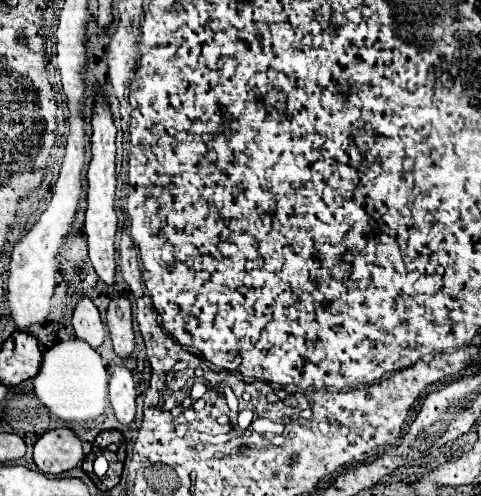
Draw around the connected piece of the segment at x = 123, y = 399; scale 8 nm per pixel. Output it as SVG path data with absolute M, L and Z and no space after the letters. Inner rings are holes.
M126 366L114 368L110 376L110 384L108 384L108 396L114 406L116 418L124 426L128 426L136 414L136 388L134 388L132 374Z

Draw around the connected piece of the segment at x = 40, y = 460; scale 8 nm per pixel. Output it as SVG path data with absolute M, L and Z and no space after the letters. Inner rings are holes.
M70 428L48 430L34 444L34 462L44 474L62 474L82 460L82 440Z

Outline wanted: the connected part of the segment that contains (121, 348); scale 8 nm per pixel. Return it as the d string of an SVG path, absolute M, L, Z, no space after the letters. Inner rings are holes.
M114 294L106 312L106 326L118 356L126 358L134 350L134 330L132 330L132 310L124 294Z

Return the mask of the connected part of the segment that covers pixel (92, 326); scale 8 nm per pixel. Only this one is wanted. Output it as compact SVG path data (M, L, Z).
M80 296L72 312L72 326L78 338L86 340L90 346L98 348L104 342L104 324L100 320L98 308L88 296Z

